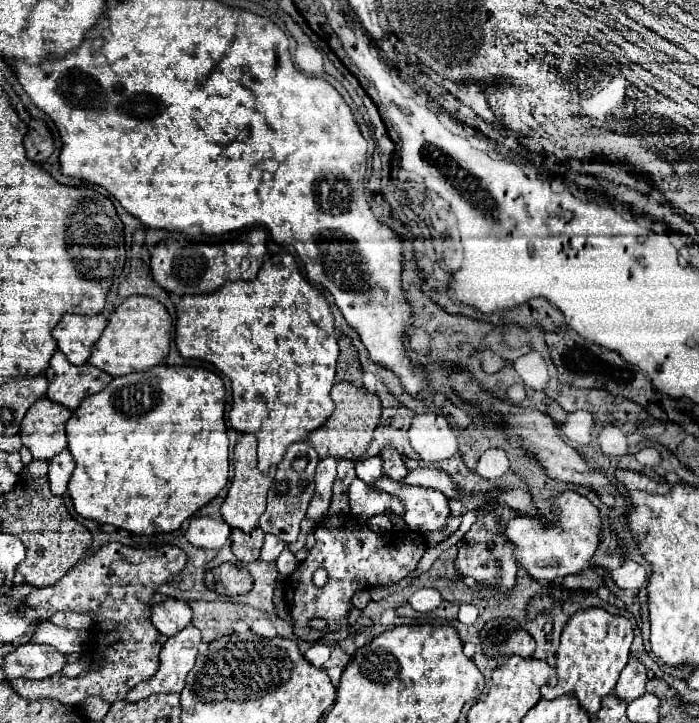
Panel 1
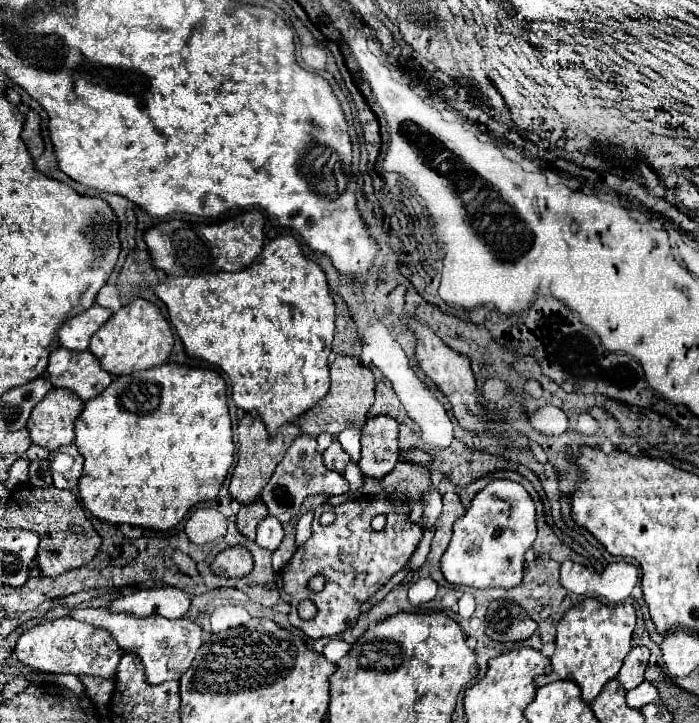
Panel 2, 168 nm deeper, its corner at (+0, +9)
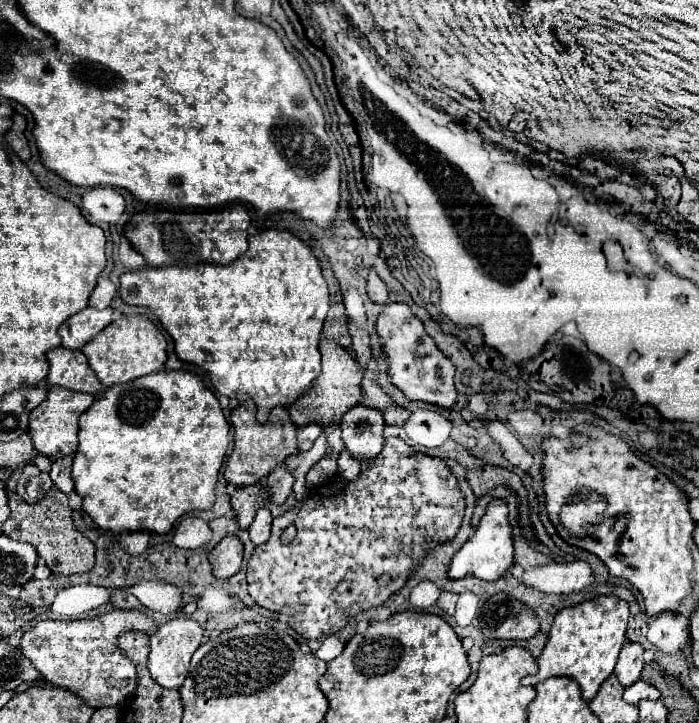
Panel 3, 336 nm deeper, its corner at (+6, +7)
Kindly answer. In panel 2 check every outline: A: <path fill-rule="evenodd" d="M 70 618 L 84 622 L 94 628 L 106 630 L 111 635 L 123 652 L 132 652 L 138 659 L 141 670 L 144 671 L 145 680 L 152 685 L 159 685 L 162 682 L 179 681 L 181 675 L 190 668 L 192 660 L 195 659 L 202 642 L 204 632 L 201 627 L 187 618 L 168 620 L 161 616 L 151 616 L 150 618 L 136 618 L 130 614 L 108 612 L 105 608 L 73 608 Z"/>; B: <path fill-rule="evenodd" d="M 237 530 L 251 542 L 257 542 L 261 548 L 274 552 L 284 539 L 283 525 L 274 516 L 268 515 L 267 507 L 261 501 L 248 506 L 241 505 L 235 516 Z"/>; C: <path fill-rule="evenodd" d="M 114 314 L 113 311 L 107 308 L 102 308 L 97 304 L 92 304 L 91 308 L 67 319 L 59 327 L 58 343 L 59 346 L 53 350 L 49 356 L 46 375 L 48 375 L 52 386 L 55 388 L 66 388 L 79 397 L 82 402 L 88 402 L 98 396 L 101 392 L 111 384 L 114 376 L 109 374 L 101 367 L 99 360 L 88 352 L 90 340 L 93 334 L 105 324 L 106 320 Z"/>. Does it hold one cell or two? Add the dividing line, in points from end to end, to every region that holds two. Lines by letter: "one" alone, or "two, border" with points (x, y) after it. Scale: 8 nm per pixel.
A: one
B: two, border (268, 515), (258, 524), (255, 530), (256, 540)
C: two, border (59, 346), (73, 351), (87, 351)

